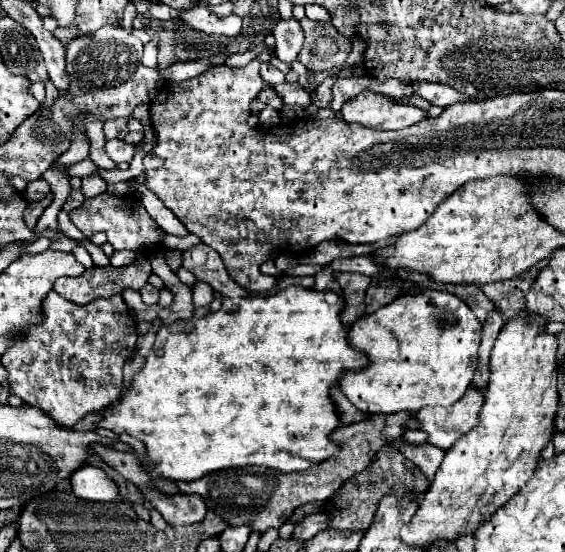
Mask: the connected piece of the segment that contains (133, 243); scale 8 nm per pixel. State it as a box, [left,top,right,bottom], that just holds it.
[69,193,163,251]

